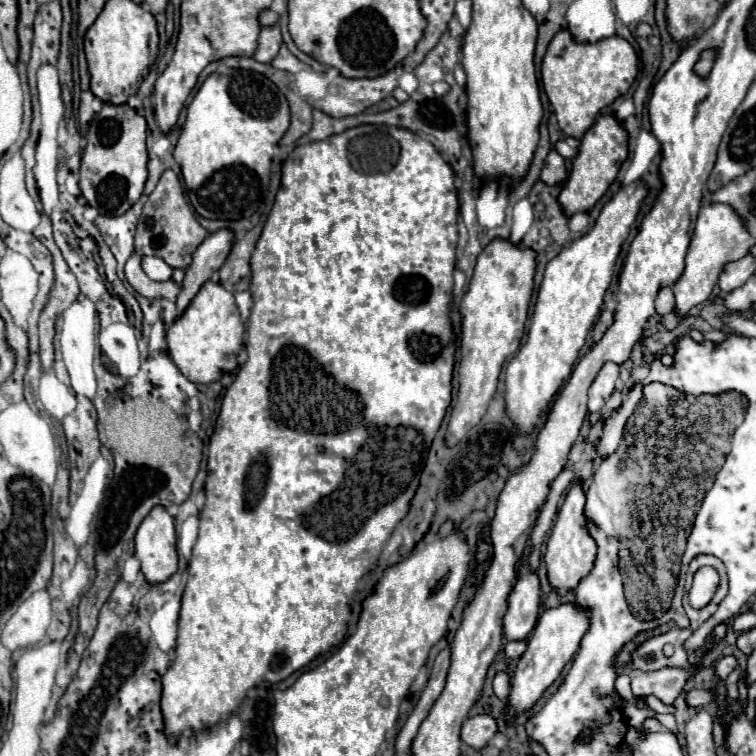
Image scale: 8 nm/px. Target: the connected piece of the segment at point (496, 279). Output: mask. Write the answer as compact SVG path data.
M494 238L478 256L468 292L462 298L462 360L460 360L460 388L458 402L452 408L446 444L454 446L464 434L480 422L488 402L492 400L502 364L520 348L528 306L534 292L536 252L522 244L512 244L506 238Z

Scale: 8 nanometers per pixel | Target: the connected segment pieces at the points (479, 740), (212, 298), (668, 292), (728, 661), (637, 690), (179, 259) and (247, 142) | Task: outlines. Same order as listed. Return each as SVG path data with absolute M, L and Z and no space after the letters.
M474 716L464 720L460 736L468 746L482 750L496 736L496 732L498 732L498 724L492 716Z
M206 282L200 292L192 298L188 308L176 318L166 332L168 354L178 366L178 370L196 384L212 384L220 380L222 374L236 368L236 356L242 350L244 324L240 320L234 294L222 284Z
M670 286L662 288L655 300L655 309L658 314L668 314L674 310L674 292Z
M724 656L724 658L716 664L716 674L718 674L720 678L728 676L732 670L734 670L734 656Z
M664 668L648 674L636 670L632 672L632 694L634 698L656 696L662 702L672 704L688 680L690 680L688 668L680 668L680 670Z
M166 170L162 174L160 182L156 184L154 192L148 196L144 210L142 210L142 216L138 220L136 242L134 242L136 250L126 262L128 282L136 282L140 278L138 266L140 266L140 258L144 254L156 254L156 256L164 258L172 268L188 268L190 266L194 250L202 244L202 240L208 236L208 232L196 220L186 197L180 178L172 170Z
M230 68L224 74L210 74L200 86L198 94L188 104L186 124L174 150L174 160L182 168L184 184L188 188L188 198L194 210L204 218L214 220L250 218L264 200L270 182L274 146L280 142L288 126L290 126L288 100L270 78L258 72L236 68Z

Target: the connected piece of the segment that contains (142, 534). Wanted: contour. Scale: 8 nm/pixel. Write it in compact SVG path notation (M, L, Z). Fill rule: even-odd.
M154 506L136 532L136 556L148 582L168 580L178 568L174 518L164 506Z

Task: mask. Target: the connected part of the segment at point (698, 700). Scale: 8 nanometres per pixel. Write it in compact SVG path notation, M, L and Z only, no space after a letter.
M692 690L688 694L688 702L692 706L706 706L706 704L710 704L714 700L716 700L716 696L712 692L708 692L708 690Z

